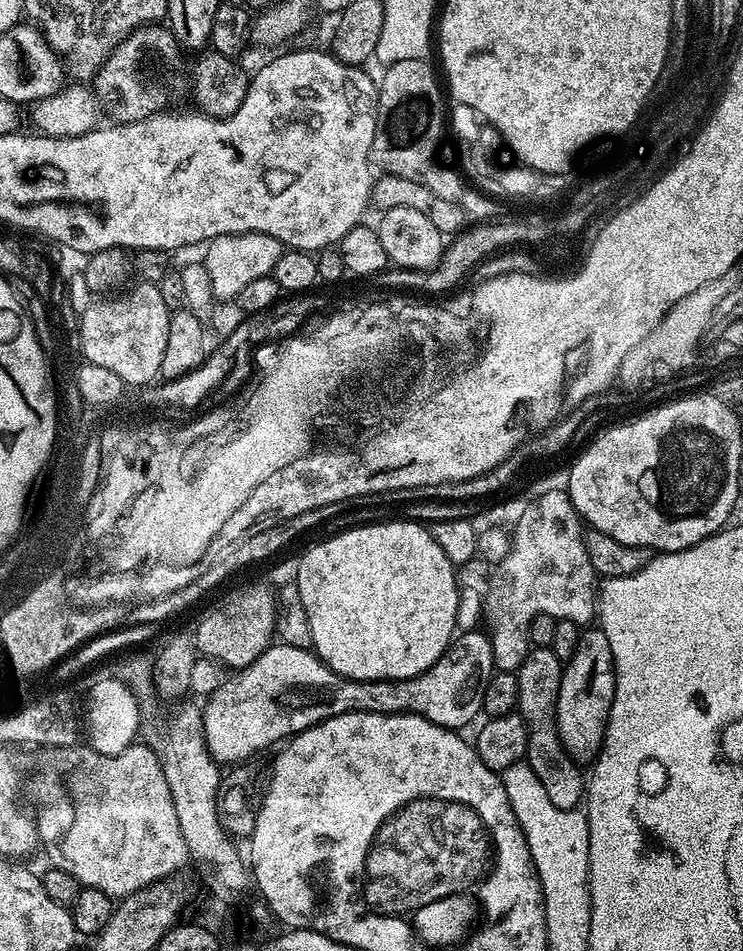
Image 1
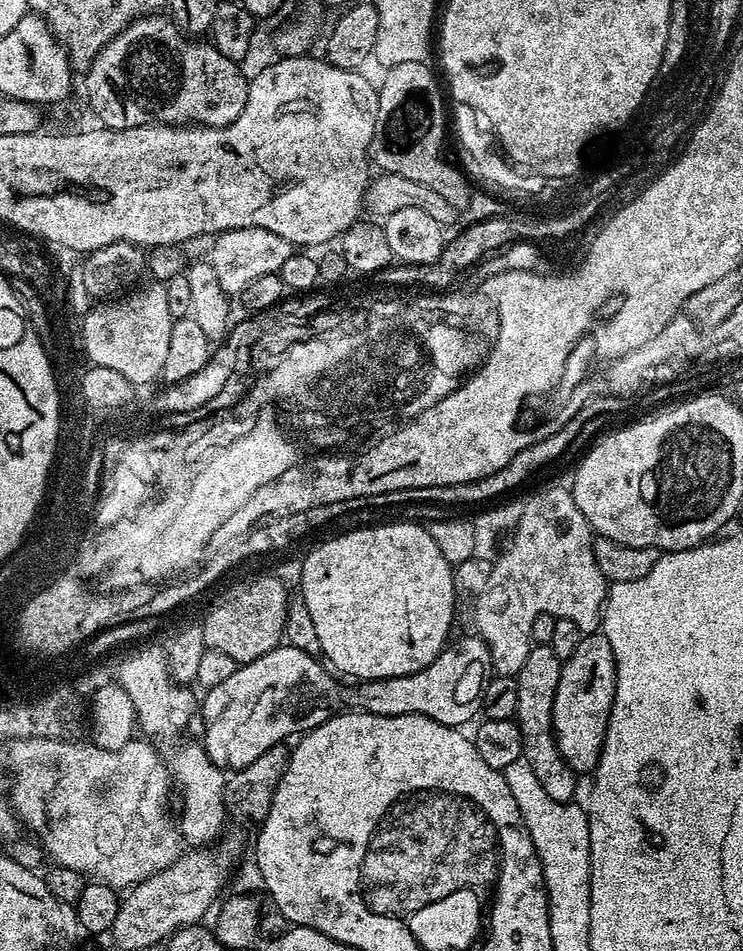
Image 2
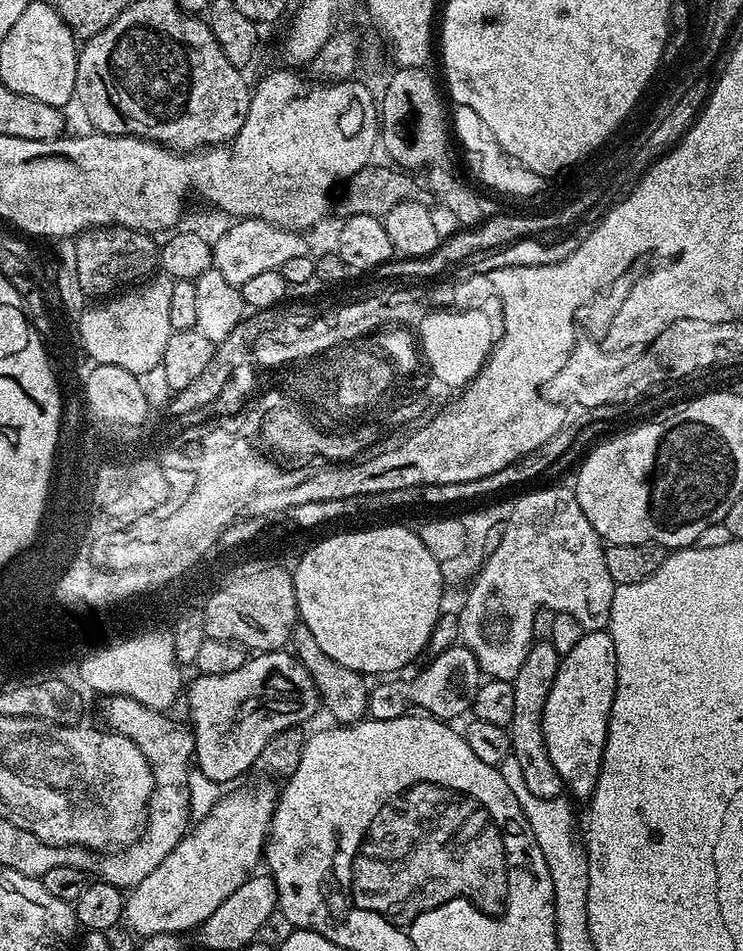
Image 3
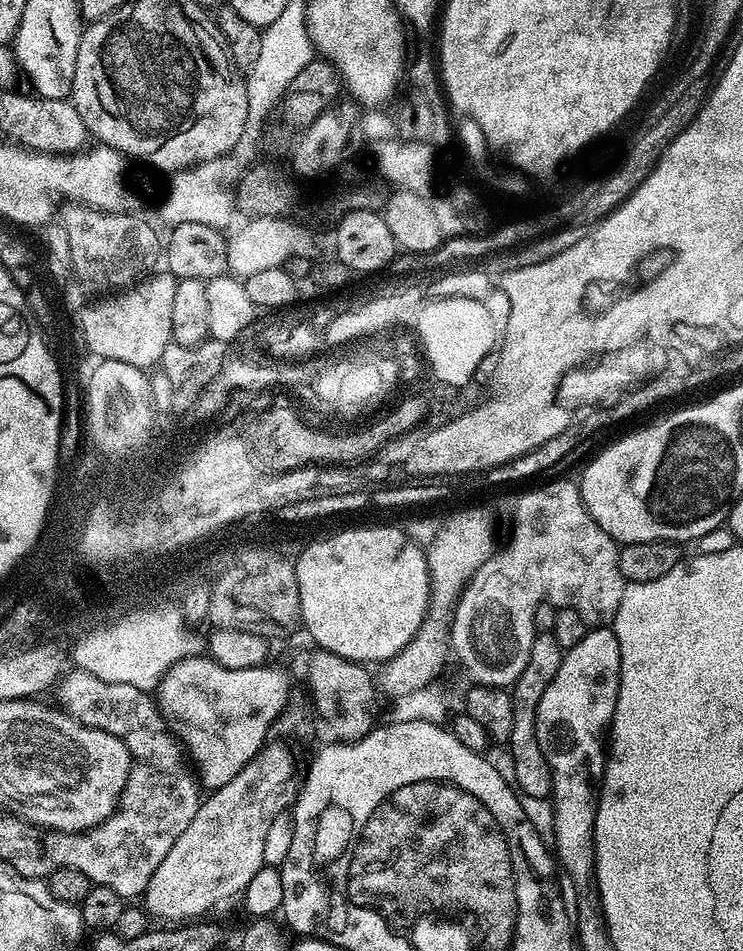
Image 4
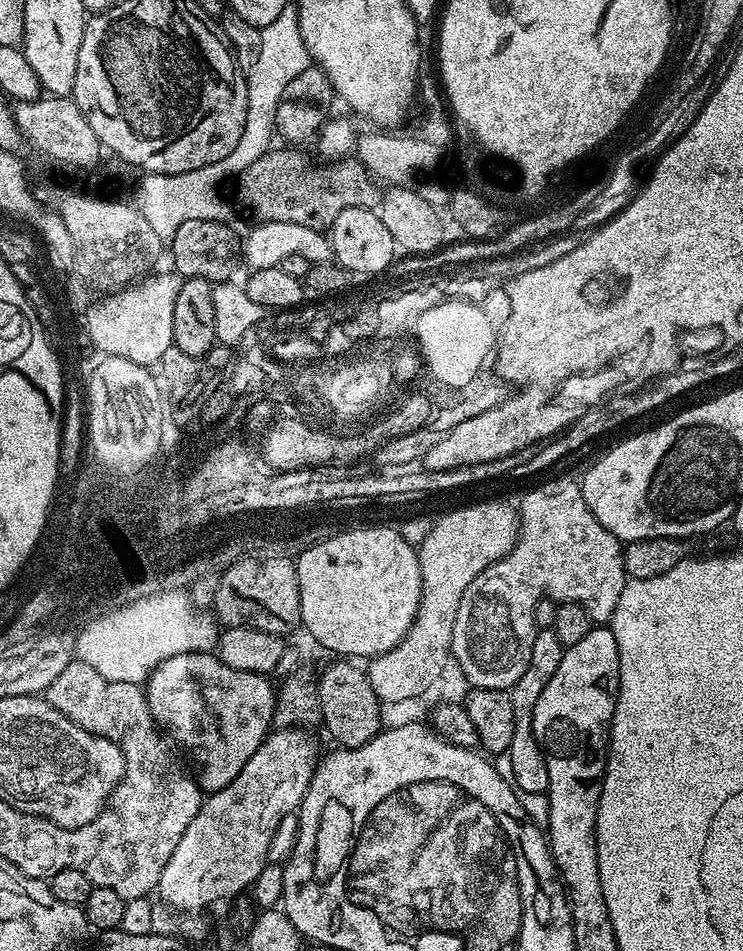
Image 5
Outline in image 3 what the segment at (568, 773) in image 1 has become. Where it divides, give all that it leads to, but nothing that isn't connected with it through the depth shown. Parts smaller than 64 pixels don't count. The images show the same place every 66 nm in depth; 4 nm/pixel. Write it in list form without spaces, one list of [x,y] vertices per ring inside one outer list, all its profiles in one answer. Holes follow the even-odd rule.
[[[549,640],[533,643],[526,654],[526,662],[522,662],[518,674],[511,680],[514,686],[514,718],[510,725],[512,756],[518,766],[522,766],[526,786],[533,794],[538,794],[538,798],[554,798],[565,791],[558,770],[554,770],[554,762],[550,762],[550,754],[546,754],[546,742],[542,738],[542,714],[546,710],[546,698],[550,698],[550,686],[554,686],[561,659]]]

